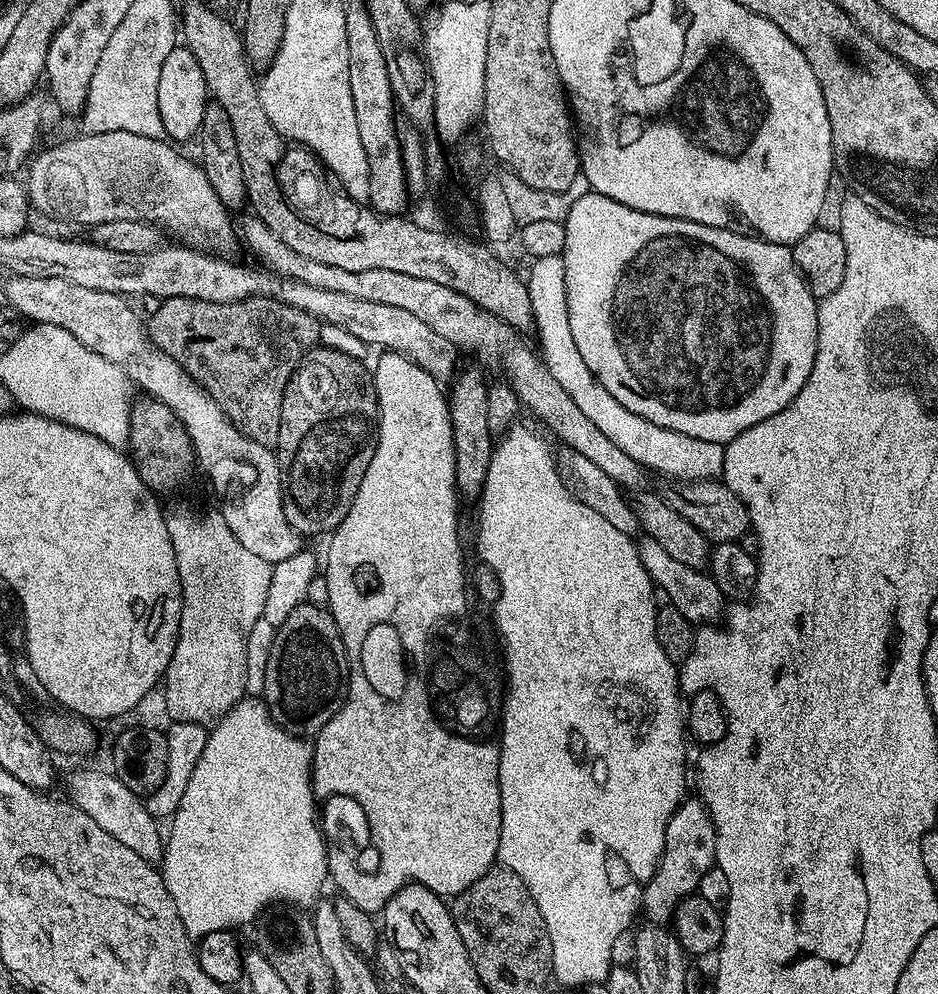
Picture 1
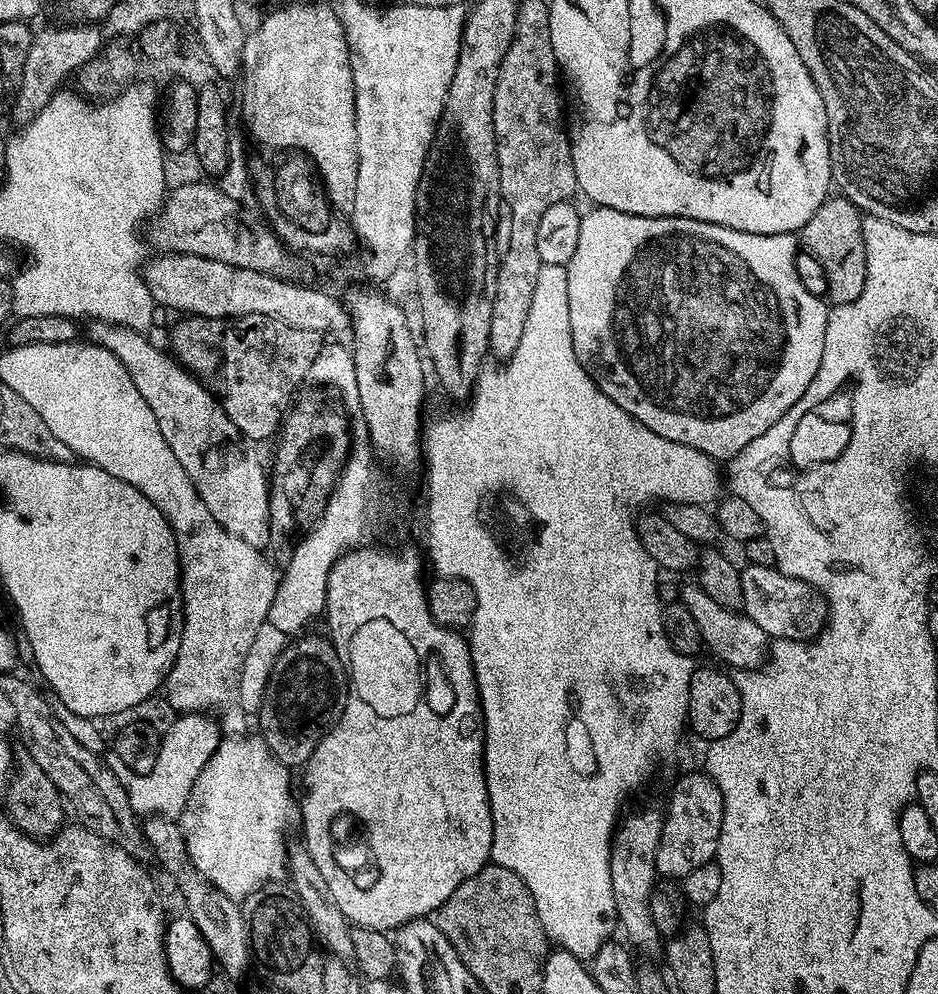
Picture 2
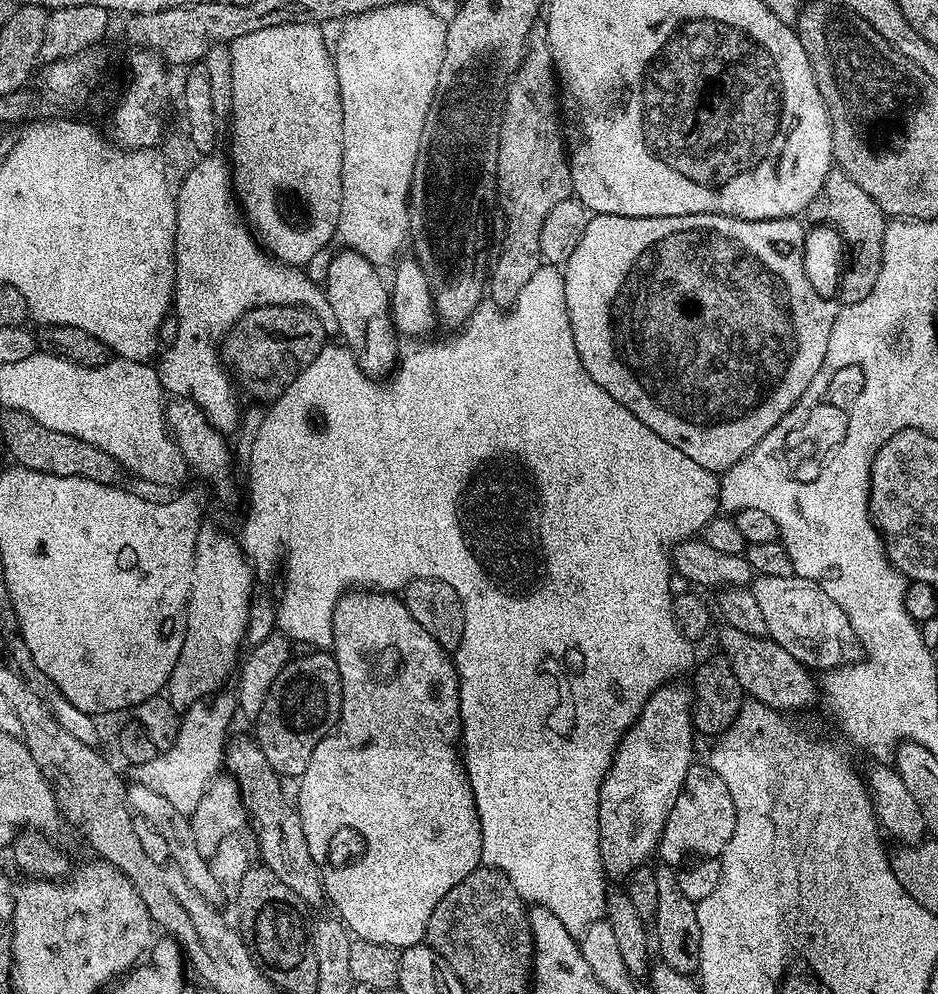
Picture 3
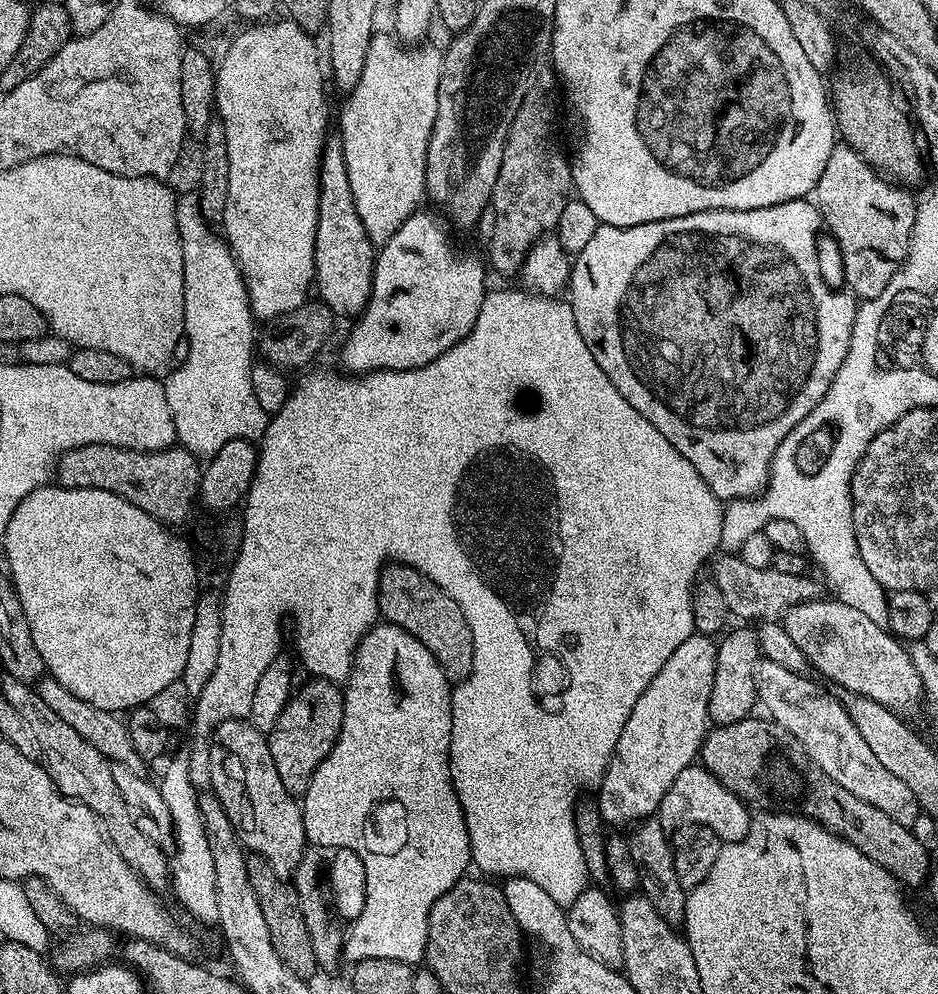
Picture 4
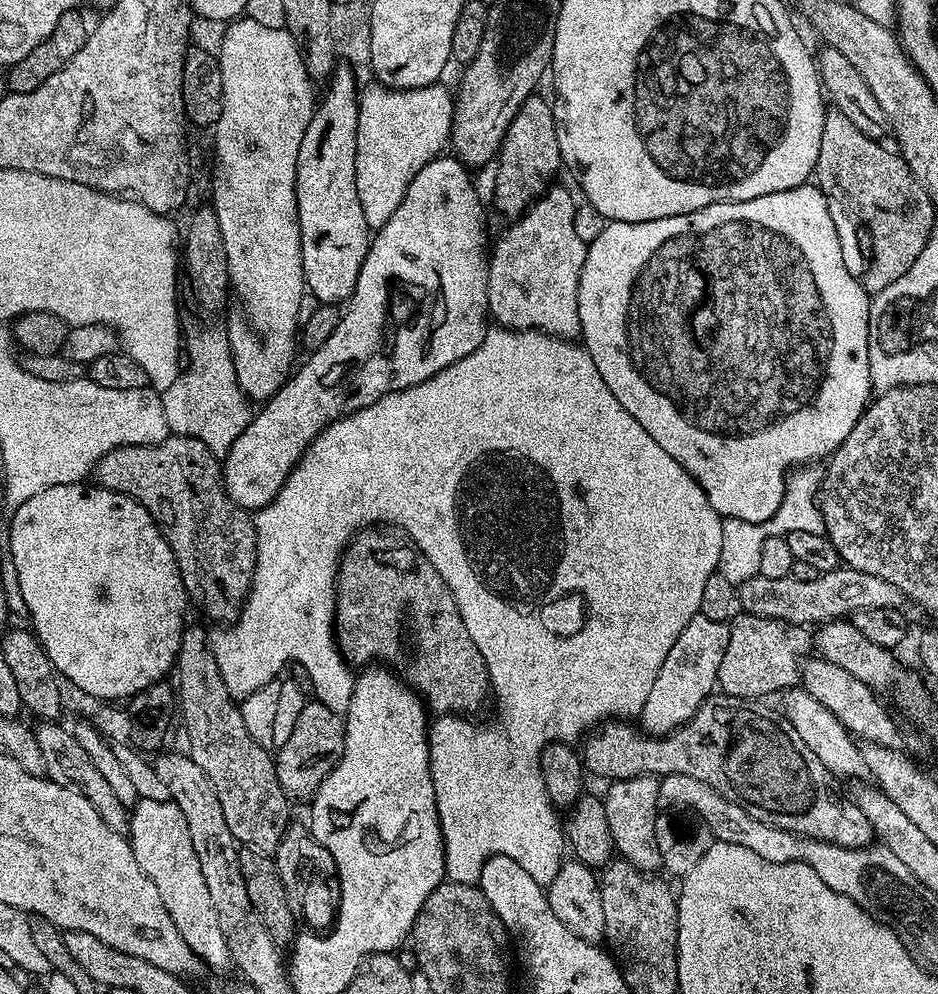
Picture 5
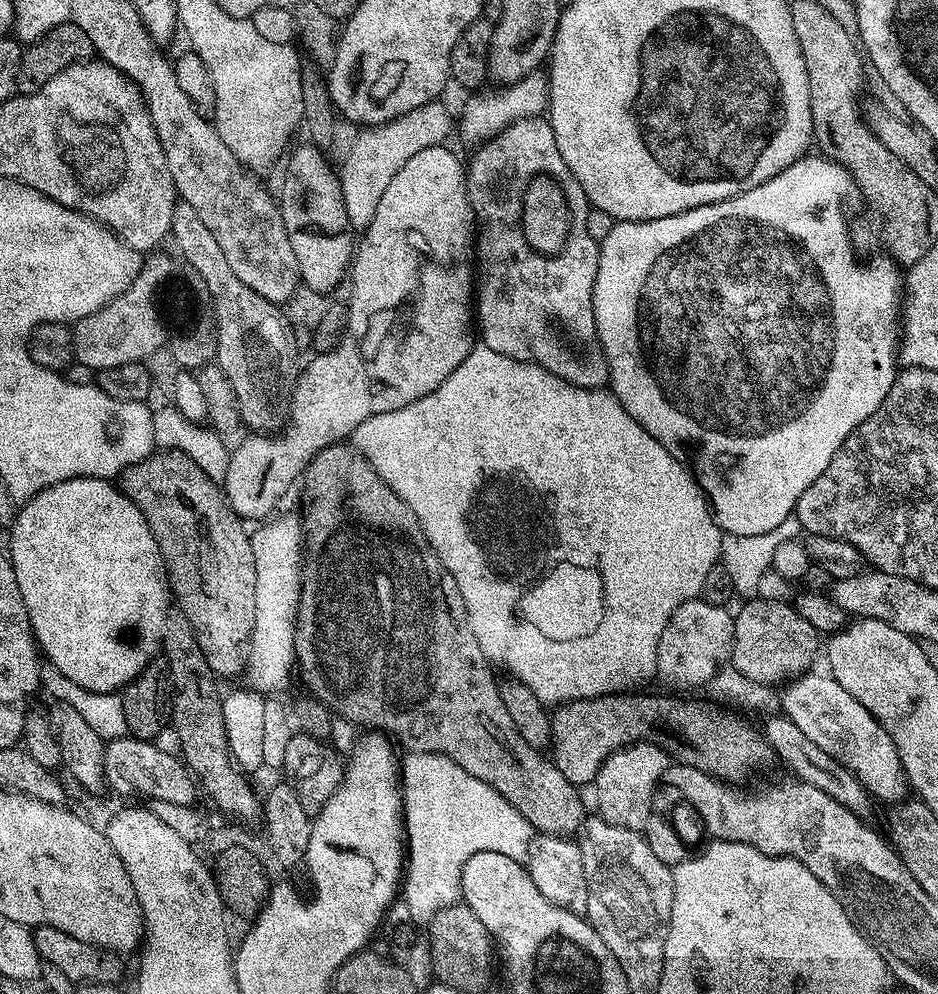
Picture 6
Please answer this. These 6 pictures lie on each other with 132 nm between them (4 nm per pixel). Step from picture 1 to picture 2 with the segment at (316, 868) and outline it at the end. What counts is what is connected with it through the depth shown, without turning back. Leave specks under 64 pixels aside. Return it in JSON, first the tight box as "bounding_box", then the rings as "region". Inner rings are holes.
{"bounding_box":[178,734,294,898],"region":[[[232,734],[227,738],[221,739],[218,750],[214,750],[210,762],[206,762],[202,774],[198,774],[198,782],[194,782],[194,790],[190,790],[190,798],[186,802],[184,811],[181,812],[178,817],[180,821],[180,829],[186,838],[186,850],[194,862],[194,866],[198,866],[200,873],[202,873],[202,875],[210,882],[214,882],[214,886],[221,888],[227,896],[233,898],[247,898],[251,892],[256,891],[257,888],[261,888],[262,885],[269,882],[280,882],[285,879],[286,865],[288,863],[288,850],[286,847],[286,839],[284,840],[284,827],[291,822],[292,816],[294,820],[292,780],[288,777],[288,772],[290,772],[289,765],[283,764],[278,758],[274,758],[274,754],[266,746],[266,742],[259,735]]]}

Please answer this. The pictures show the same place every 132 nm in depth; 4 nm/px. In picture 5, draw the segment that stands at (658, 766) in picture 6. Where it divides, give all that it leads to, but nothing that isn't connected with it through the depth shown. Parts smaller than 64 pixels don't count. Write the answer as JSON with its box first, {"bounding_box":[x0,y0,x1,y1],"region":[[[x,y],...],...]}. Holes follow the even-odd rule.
{"bounding_box":[602,776,661,874],"region":[[[635,776],[607,785],[608,793],[602,799],[606,806],[606,822],[610,822],[613,849],[638,870],[652,874],[661,867],[658,838],[656,837],[656,807],[661,807],[660,780],[657,777]]]}

